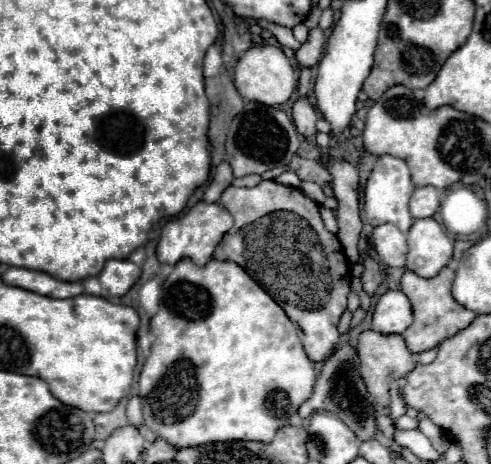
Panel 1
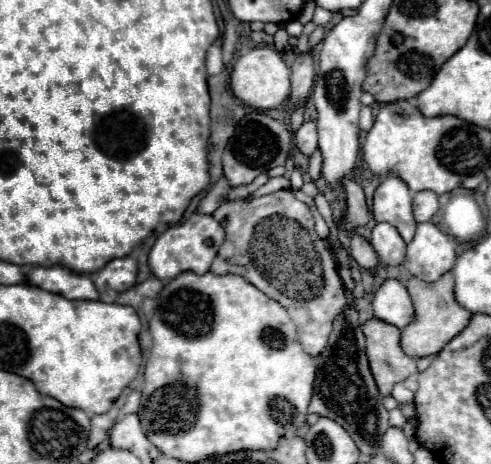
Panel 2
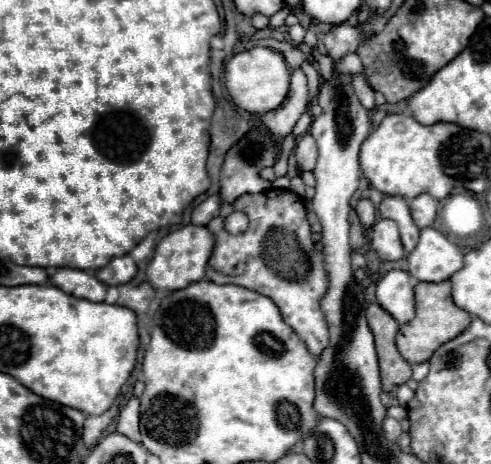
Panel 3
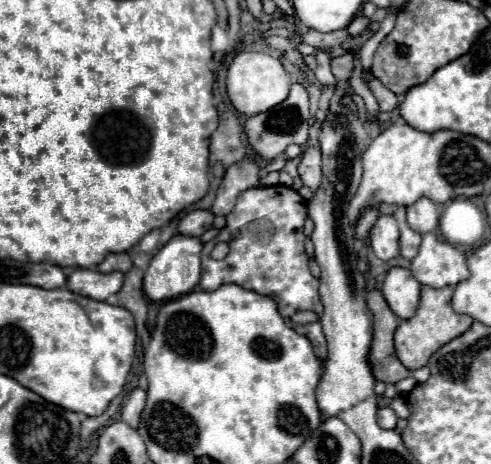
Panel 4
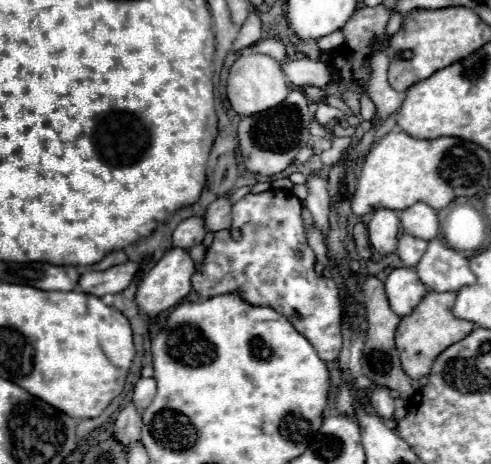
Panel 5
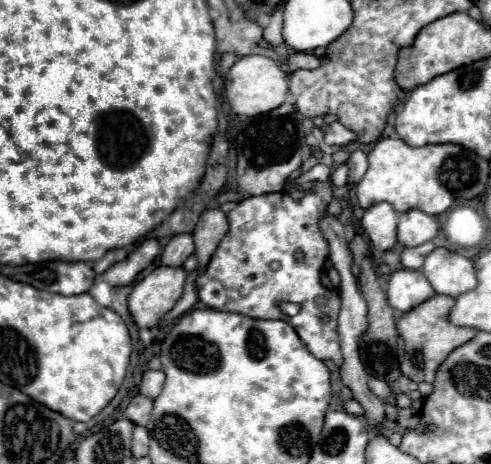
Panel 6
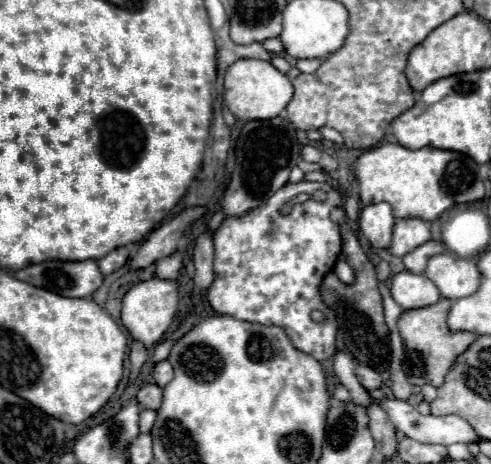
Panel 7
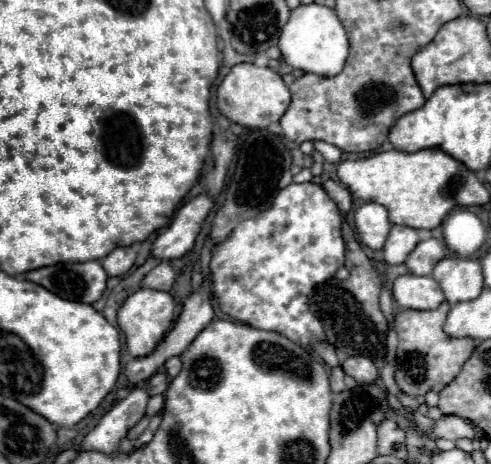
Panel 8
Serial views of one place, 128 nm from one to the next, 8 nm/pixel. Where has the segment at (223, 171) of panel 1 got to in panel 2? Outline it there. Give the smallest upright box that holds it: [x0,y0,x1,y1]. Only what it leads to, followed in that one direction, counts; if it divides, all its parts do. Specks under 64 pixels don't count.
[198,176,230,214]

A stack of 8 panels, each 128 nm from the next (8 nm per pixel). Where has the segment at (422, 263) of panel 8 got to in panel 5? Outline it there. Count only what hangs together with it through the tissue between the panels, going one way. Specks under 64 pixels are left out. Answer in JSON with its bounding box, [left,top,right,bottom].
[398,232,428,266]

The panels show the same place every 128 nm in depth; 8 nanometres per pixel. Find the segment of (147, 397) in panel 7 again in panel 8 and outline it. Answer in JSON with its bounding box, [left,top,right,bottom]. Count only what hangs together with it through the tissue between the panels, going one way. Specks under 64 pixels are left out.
[148,372,168,396]

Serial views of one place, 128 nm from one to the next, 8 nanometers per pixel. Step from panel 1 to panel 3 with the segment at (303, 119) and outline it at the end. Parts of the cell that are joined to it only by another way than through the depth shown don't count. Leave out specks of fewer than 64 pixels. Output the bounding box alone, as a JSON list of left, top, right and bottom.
[296,134,318,170]

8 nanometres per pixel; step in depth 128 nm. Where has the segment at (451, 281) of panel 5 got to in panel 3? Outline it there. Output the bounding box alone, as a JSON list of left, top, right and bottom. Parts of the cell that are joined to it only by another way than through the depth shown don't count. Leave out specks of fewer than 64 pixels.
[408,228,464,282]

